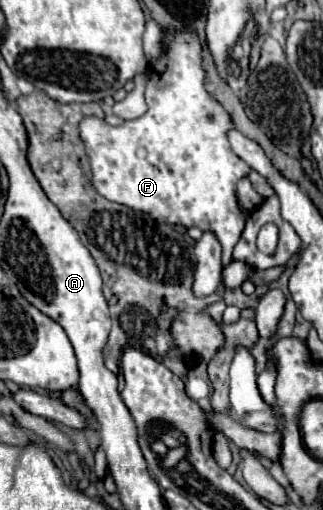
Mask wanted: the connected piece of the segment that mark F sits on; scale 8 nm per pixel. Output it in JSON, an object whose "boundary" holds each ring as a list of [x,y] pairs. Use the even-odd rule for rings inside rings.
{"boundary":[[[181,27],[173,37],[163,37],[165,51],[155,59],[147,71],[145,101],[147,113],[139,119],[125,121],[119,127],[107,125],[103,119],[85,117],[81,121],[81,139],[89,155],[93,171],[93,187],[99,195],[113,203],[127,205],[135,211],[145,211],[153,219],[167,221],[171,225],[199,227],[201,231],[213,231],[223,245],[223,265],[231,261],[235,243],[245,227],[245,215],[237,205],[237,181],[251,173],[249,165],[241,161],[227,139],[227,133],[235,129],[231,115],[225,107],[209,95],[205,89],[207,71],[203,67],[203,41],[193,27]]]}

